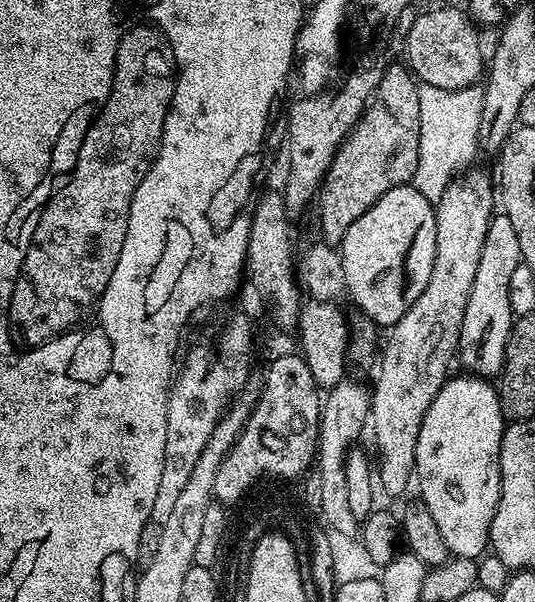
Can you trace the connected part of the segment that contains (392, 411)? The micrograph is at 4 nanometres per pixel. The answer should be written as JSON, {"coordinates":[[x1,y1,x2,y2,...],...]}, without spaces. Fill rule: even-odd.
{"coordinates":[[464,172,462,175,456,176,450,181,448,187,439,201,435,205,435,222,437,223,437,235,435,236,435,257,431,260,431,268,426,274,427,282,423,285,423,290,419,293,419,298,412,300,407,306,405,315,401,315,401,319,396,325,390,326,388,335,385,337,385,344,381,349,379,361,379,378,376,379,375,385,370,390,371,409,369,418,369,429,375,432,375,445,379,448,379,461,377,457,377,481,383,484,383,489,389,496,395,497,398,493,403,493,407,489,407,484,412,484,413,474,415,472,415,456,417,455,417,435,421,435,421,423,425,419,425,411,429,411,429,403,433,403,433,399,437,395,437,391,441,391,441,387,449,380,449,372,451,361,456,360,459,351,459,340,461,339,461,319,465,319,465,303,469,303,469,291,473,291,473,279,477,275,477,263,481,263,481,247,485,247,485,231,489,231,489,223,497,209,497,189,493,184,493,177,487,173,471,173]]}

